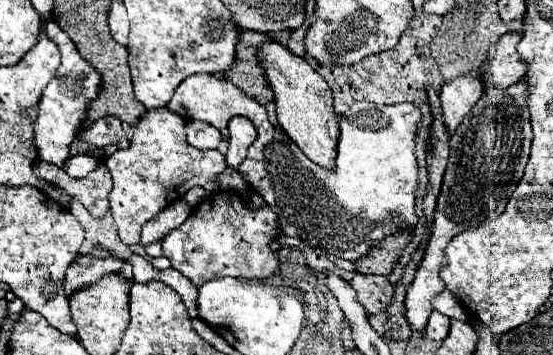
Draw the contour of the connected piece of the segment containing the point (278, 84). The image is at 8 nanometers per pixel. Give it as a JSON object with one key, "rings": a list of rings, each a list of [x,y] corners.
{"rings":[[[269,40],[257,48],[257,62],[275,94],[279,126],[297,142],[309,160],[319,166],[333,168],[339,116],[333,112],[333,98],[325,80],[309,66],[309,62],[277,40]]]}

